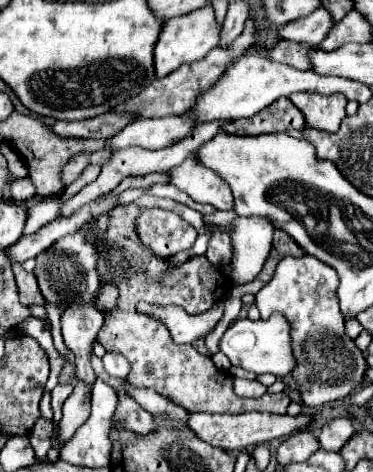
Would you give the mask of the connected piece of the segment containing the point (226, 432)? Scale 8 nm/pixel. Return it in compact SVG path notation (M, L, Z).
M252 411L252 413L244 413L244 415L208 415L208 413L192 413L188 419L188 427L206 443L226 449L226 451L234 451L234 449L246 449L258 443L266 443L278 437L286 437L292 435L296 431L304 431L312 421L312 415L272 415L272 413L260 413L260 411Z

